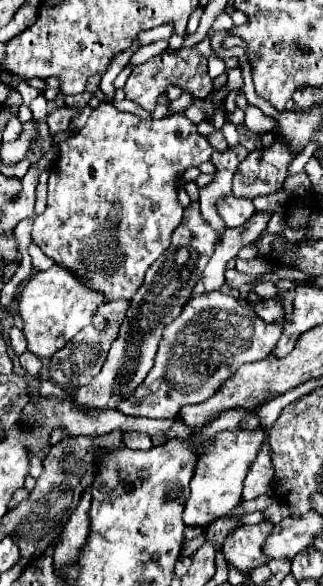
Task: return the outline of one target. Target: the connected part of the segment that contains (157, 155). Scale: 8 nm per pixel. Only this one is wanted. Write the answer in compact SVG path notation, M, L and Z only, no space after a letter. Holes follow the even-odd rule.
M101 102L87 124L59 144L57 168L53 168L49 176L47 208L33 222L33 242L59 266L77 272L91 288L101 290L107 300L131 300L141 286L147 268L167 250L175 226L183 220L183 206L179 204L175 188L177 178L187 168L211 160L213 152L215 148L197 132L197 126L185 114L143 120L135 114L117 110L109 102ZM145 140L151 148L145 146Z

